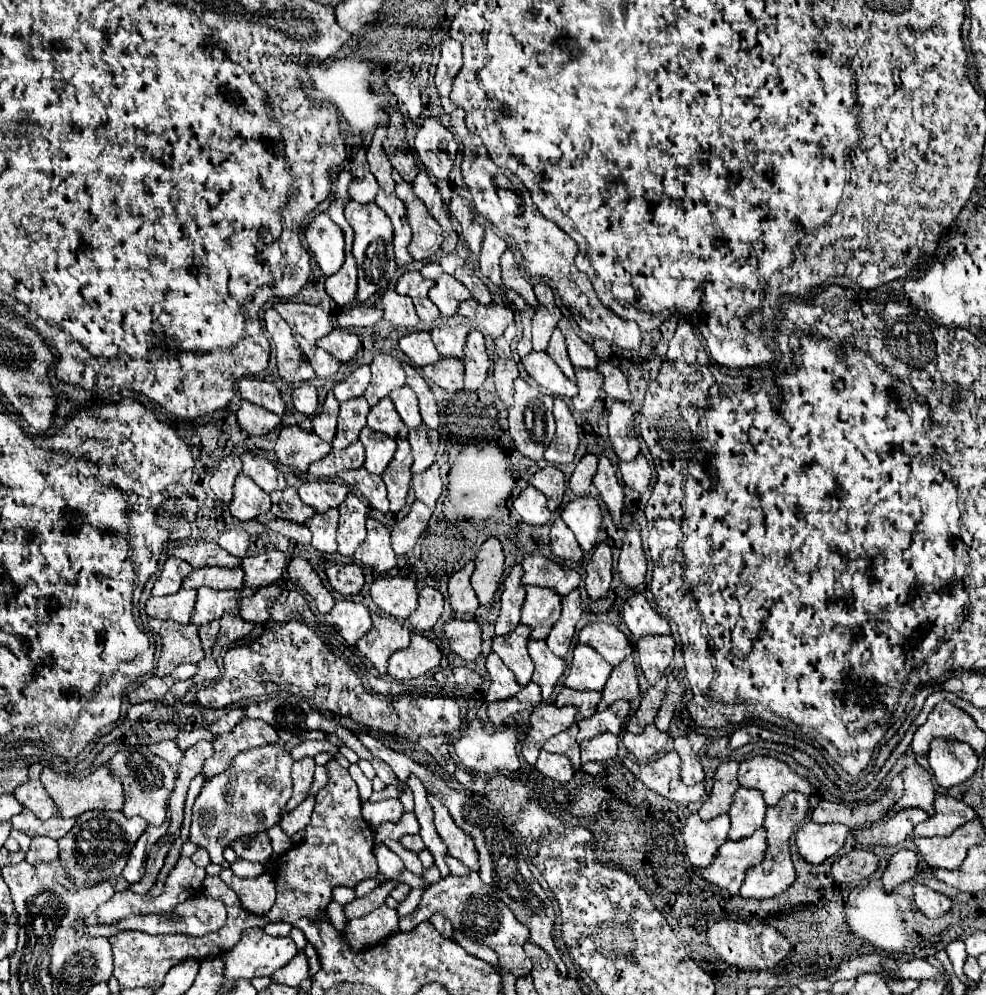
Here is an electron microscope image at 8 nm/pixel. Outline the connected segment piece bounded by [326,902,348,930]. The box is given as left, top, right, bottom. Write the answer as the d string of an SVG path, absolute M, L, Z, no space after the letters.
M330 902L330 904L328 904L328 908L326 908L326 916L328 916L328 920L338 920L338 928L340 928L340 930L344 930L344 924L346 924L348 920L346 920L346 916L344 916L344 912L342 912L342 906L340 906L340 904Z

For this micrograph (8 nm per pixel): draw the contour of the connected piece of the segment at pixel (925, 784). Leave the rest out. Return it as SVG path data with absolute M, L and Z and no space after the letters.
M914 762L914 764L910 764L902 770L902 776L904 776L904 796L888 812L888 818L894 812L902 810L902 808L914 808L914 806L926 810L932 816L934 814L934 796L936 796L936 792L934 792L930 772Z

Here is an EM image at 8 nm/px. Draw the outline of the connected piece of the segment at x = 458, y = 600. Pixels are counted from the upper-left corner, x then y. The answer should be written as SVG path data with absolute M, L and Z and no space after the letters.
M468 562L462 570L458 570L456 574L452 574L450 582L448 582L448 596L450 596L450 604L456 612L474 612L480 602L476 598L476 592L470 584L470 576L474 572L474 564Z

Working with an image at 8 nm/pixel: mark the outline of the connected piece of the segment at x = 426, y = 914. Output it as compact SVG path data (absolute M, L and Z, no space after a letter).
M470 872L468 876L464 878L458 878L458 876L446 876L442 878L440 882L428 886L424 890L424 896L418 904L418 908L410 914L410 916L404 916L400 918L400 930L402 932L410 932L414 930L420 922L426 922L430 920L430 916L434 914L442 914L452 926L454 930L466 934L470 940L478 942L478 944L484 944L488 948L492 948L496 954L498 954L498 960L500 960L500 968L504 972L510 972L514 974L516 978L522 978L522 976L528 976L530 970L532 970L532 960L526 956L524 952L524 944L530 940L530 932L526 926L522 926L512 910L502 904L502 900L496 896L494 888L492 886L486 886L478 872Z

